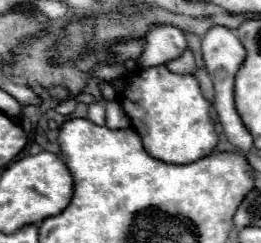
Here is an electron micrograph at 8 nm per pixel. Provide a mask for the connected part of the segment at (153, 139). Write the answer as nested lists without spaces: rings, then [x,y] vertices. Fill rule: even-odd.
[[[150,67],[150,71],[138,71],[128,77],[128,85],[118,93],[118,101],[124,105],[132,127],[142,137],[144,149],[154,159],[164,163],[192,163],[212,153],[218,143],[216,129],[210,119],[210,103],[202,97],[200,85],[192,75],[176,75],[162,67]]]

